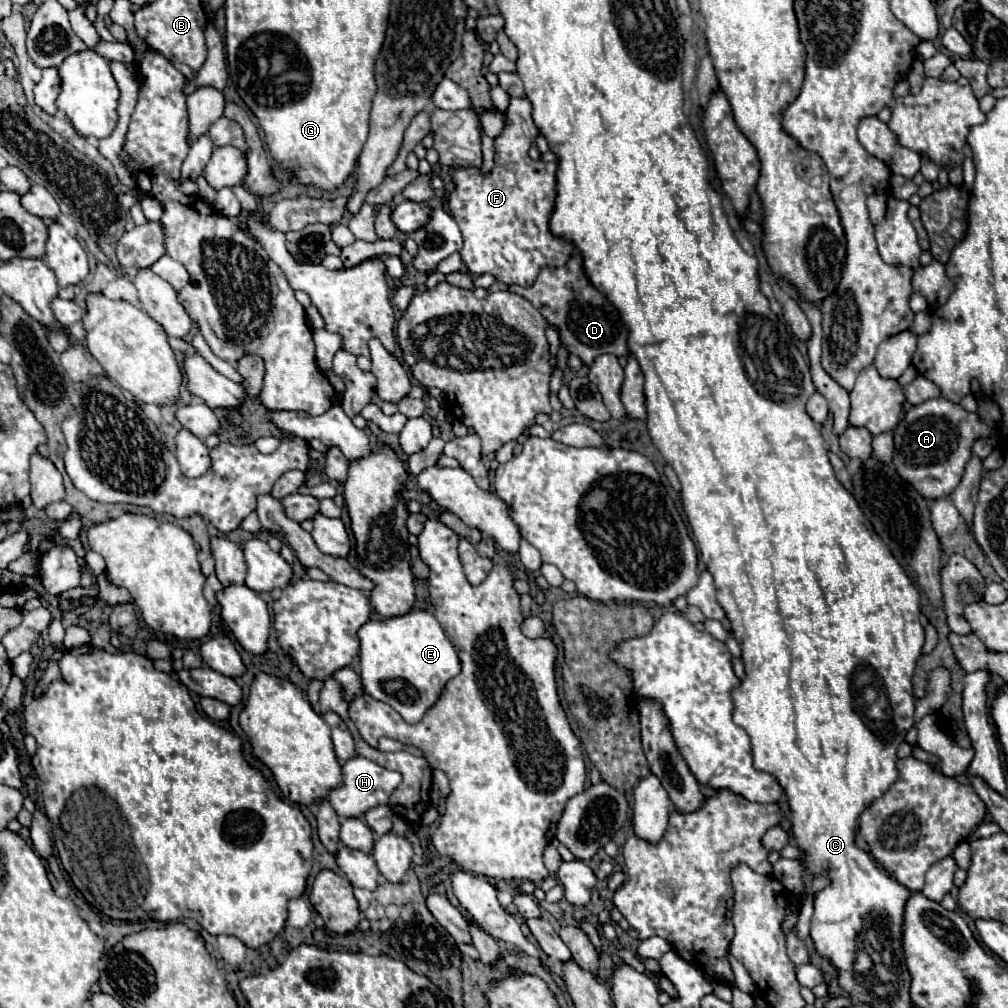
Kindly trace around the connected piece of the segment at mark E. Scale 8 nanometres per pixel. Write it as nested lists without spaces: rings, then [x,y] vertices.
[[[412,610],[388,620],[370,620],[358,630],[358,638],[364,690],[398,710],[406,722],[418,722],[438,700],[442,686],[460,672],[454,646],[428,610]]]

